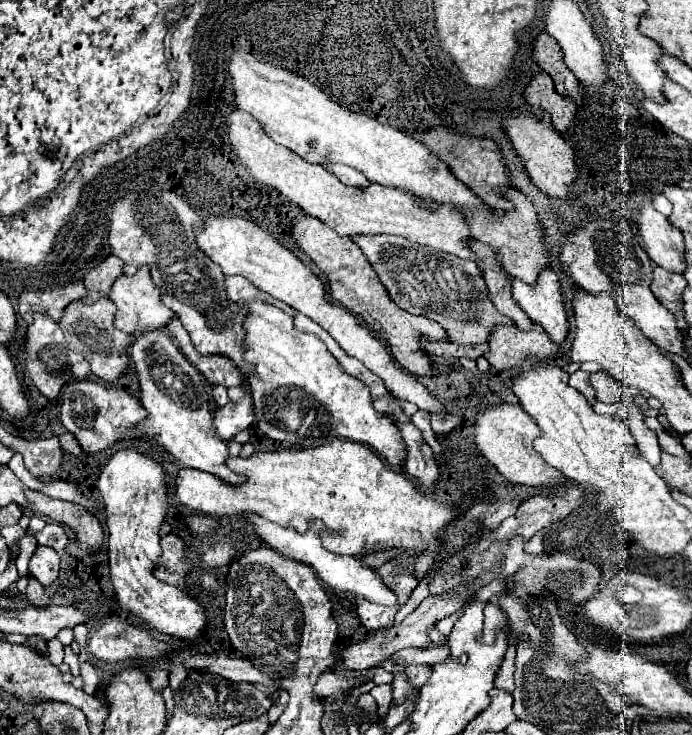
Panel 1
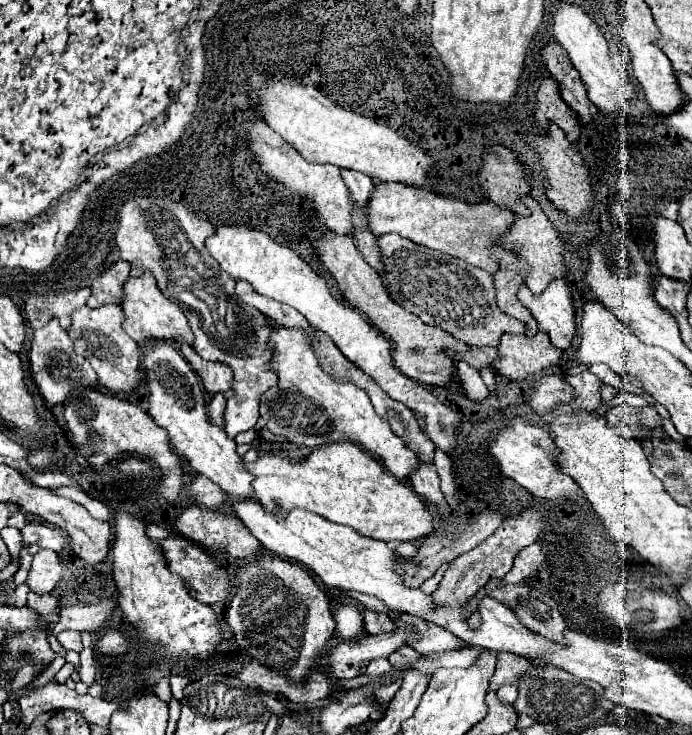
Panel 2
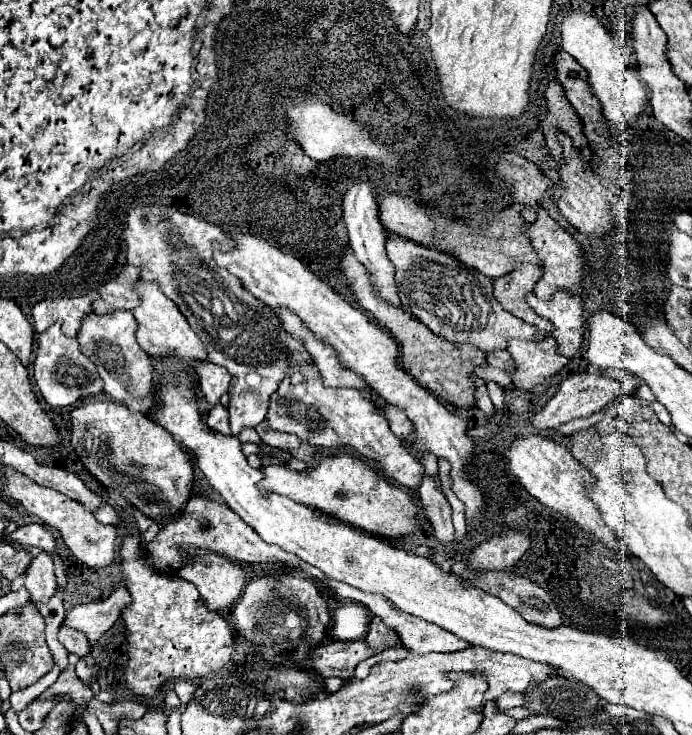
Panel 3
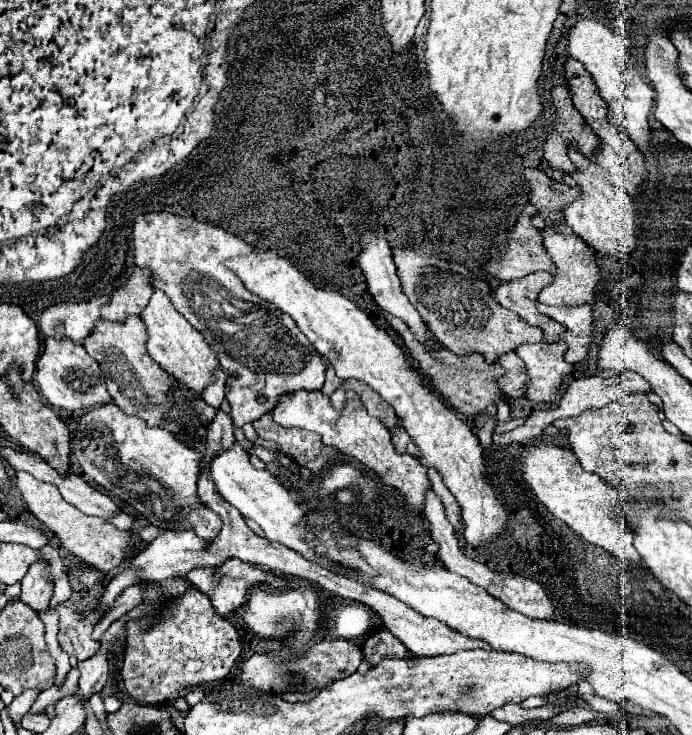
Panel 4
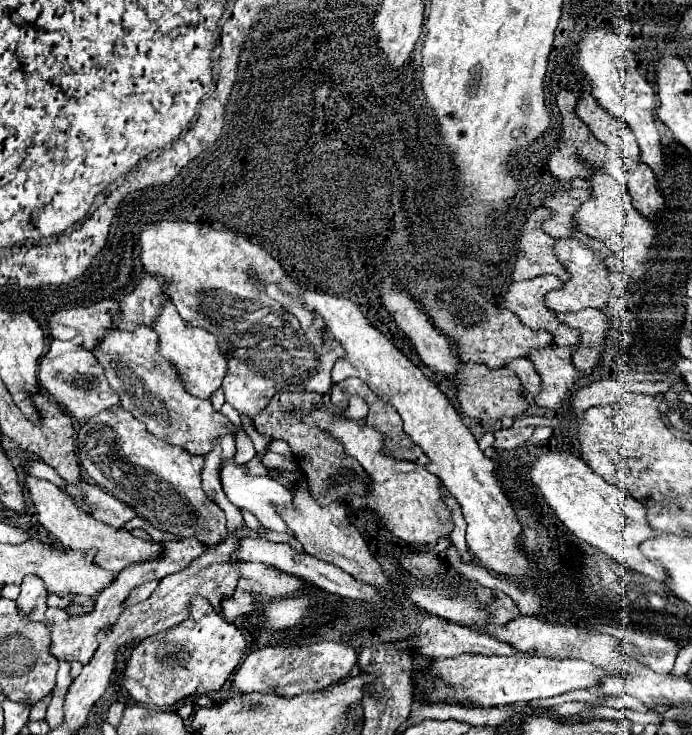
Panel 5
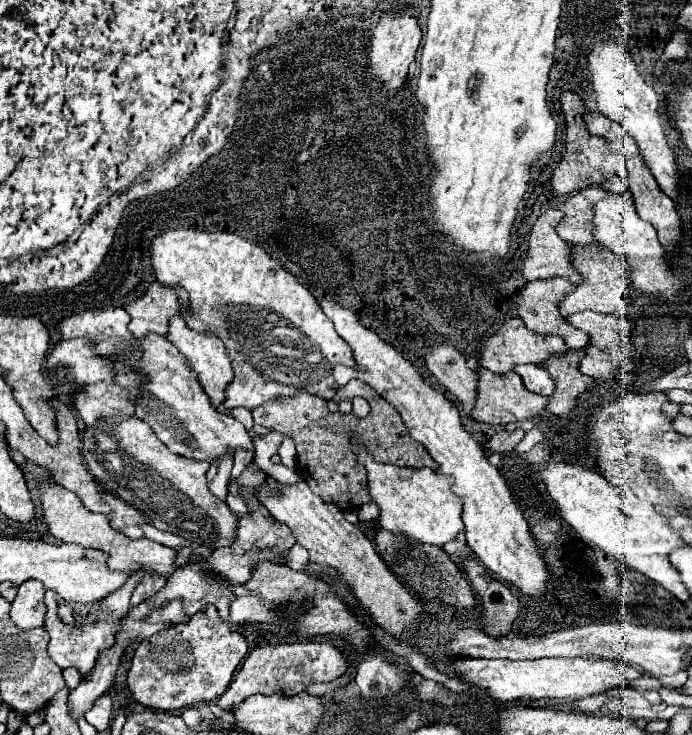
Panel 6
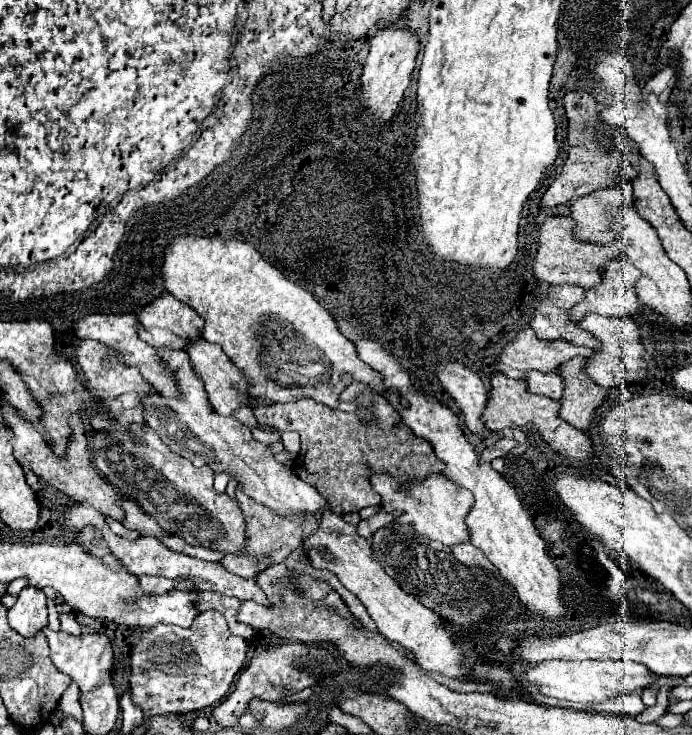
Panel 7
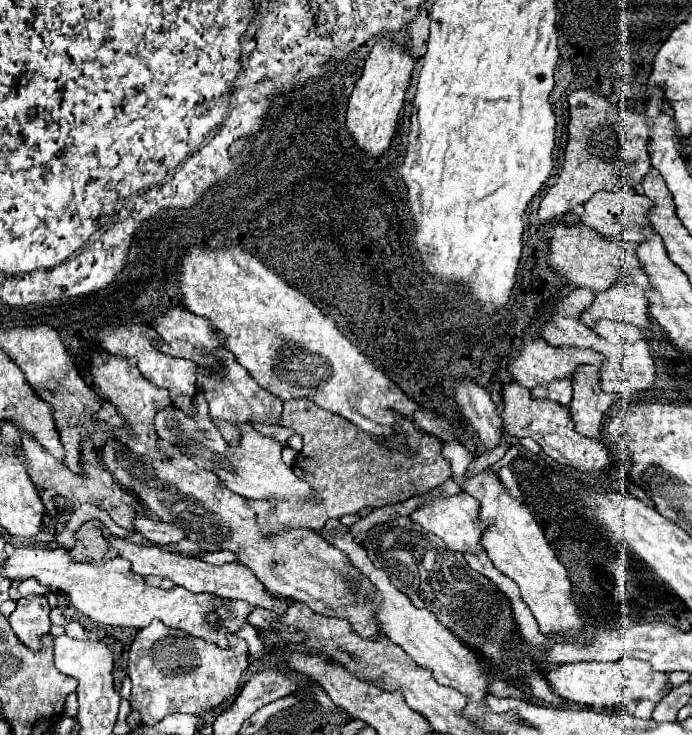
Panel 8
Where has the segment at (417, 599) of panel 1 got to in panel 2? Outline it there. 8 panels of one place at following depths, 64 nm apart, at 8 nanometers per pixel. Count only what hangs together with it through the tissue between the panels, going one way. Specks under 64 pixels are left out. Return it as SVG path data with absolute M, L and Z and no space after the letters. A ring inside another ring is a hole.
M450 563L442 564L442 566L440 566L440 568L438 568L438 570L436 571L436 574L427 579L421 585L422 591L427 594L432 594L438 588L439 583L445 574L445 571L448 569L448 566L450 566Z

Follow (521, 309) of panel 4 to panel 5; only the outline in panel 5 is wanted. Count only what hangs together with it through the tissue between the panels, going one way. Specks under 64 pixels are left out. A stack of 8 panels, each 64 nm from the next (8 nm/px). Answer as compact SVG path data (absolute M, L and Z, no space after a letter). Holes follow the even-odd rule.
M552 274L536 276L524 282L514 282L504 292L502 306L514 312L528 328L532 330L542 328L550 332L554 336L554 344L574 346L578 342L578 332L558 322L558 318L544 306L544 294L560 286L562 286L562 280Z

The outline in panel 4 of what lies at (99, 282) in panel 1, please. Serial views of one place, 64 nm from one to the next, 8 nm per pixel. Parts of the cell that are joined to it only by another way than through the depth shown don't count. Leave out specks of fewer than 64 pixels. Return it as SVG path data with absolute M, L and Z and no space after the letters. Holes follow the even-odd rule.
M136 266L128 276L126 284L110 292L110 300L100 308L102 310L100 316L104 320L124 320L130 314L138 316L148 304L152 294L152 286L148 278L150 272L146 268Z

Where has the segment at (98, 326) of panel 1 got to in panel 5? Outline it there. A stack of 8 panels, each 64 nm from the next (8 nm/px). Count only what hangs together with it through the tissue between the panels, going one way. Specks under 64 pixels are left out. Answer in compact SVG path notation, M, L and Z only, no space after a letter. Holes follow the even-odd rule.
M138 324L136 330L112 328L94 346L92 354L100 360L110 388L120 396L124 410L132 412L140 422L148 426L148 432L166 438L170 444L182 446L192 454L208 454L210 442L224 432L234 434L234 426L228 418L212 408L208 400L190 396L178 382L176 370L156 352L158 336L152 328Z

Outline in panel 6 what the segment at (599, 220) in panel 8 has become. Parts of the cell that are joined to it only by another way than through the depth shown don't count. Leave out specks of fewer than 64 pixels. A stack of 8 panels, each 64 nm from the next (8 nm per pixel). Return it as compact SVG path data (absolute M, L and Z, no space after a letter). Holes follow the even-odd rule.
M598 186L564 196L562 202L558 202L558 208L564 212L564 220L556 226L556 232L560 232L560 236L564 236L564 240L570 244L594 242L590 234L592 226L588 224L588 220L592 220L592 204L604 196L606 192Z

